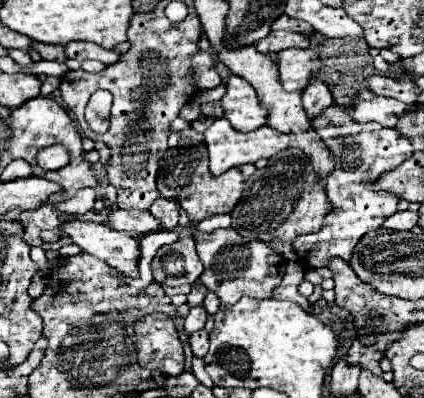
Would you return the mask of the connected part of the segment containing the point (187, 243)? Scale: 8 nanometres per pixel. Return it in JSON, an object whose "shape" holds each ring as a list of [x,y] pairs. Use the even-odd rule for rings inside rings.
{"shape":[[[184,235],[172,245],[164,245],[156,251],[152,259],[154,281],[160,285],[188,285],[198,279],[202,273],[202,261],[194,249],[194,239]]]}

